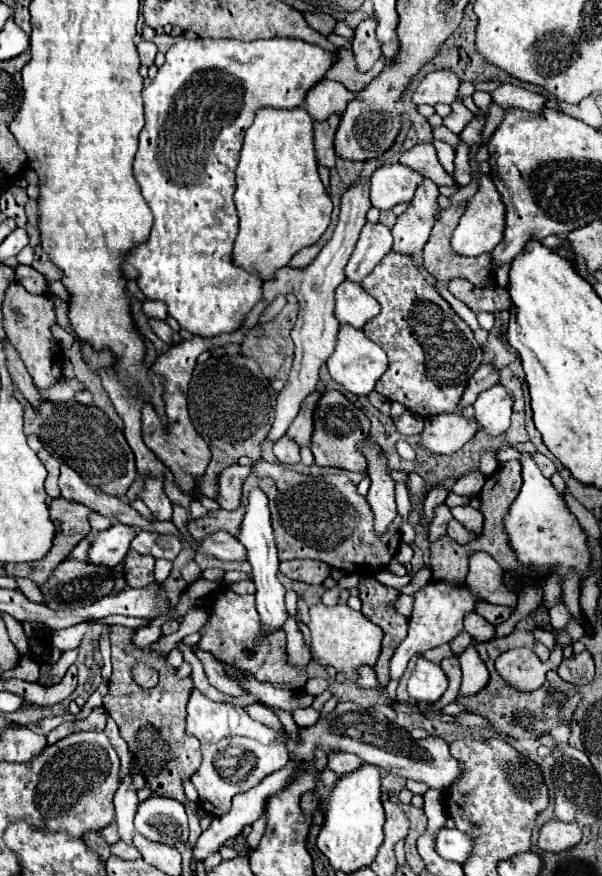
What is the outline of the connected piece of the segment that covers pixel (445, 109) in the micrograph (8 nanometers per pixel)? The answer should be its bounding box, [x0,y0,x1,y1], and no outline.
[412,70,460,118]

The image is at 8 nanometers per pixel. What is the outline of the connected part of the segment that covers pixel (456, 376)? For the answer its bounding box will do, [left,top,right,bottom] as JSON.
[362,252,484,418]

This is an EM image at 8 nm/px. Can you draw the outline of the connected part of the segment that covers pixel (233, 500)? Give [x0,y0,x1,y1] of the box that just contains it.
[218,466,250,510]

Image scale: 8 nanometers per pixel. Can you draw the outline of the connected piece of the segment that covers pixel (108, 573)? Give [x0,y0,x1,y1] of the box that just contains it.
[40,560,114,610]

